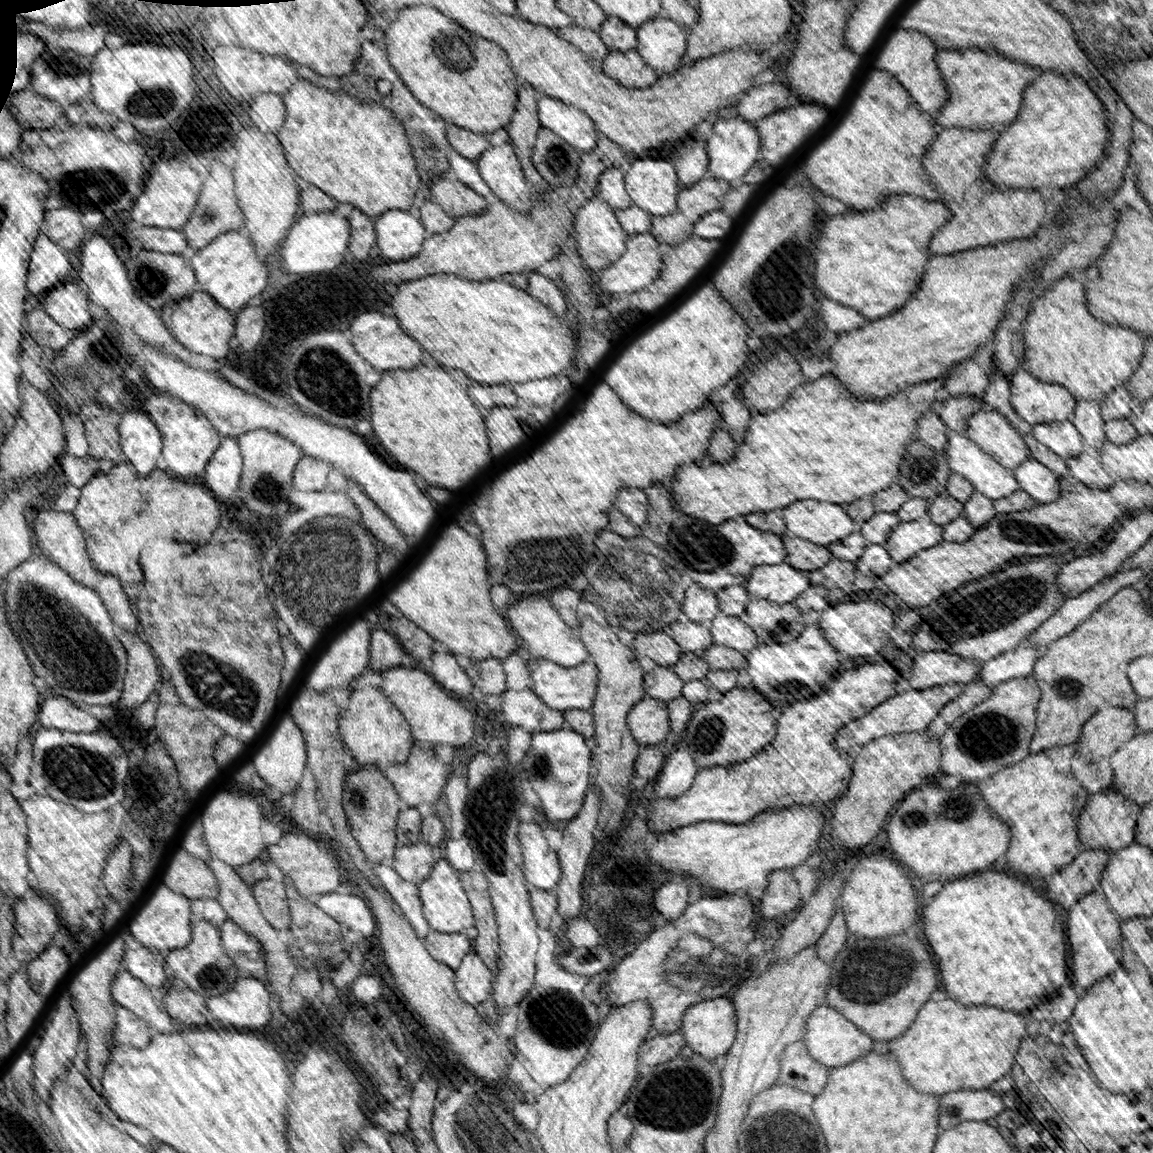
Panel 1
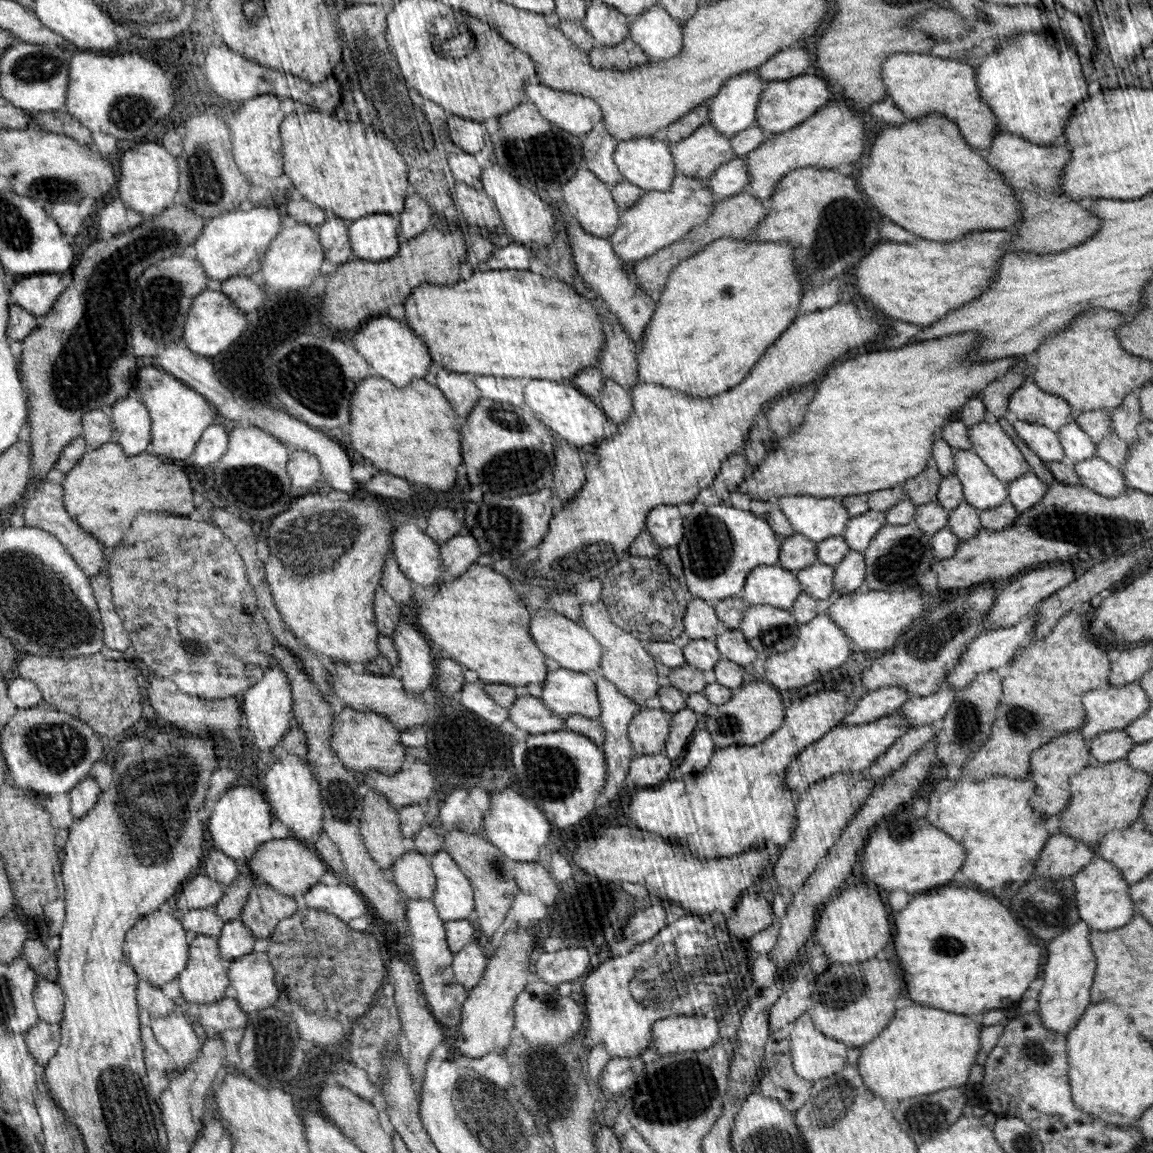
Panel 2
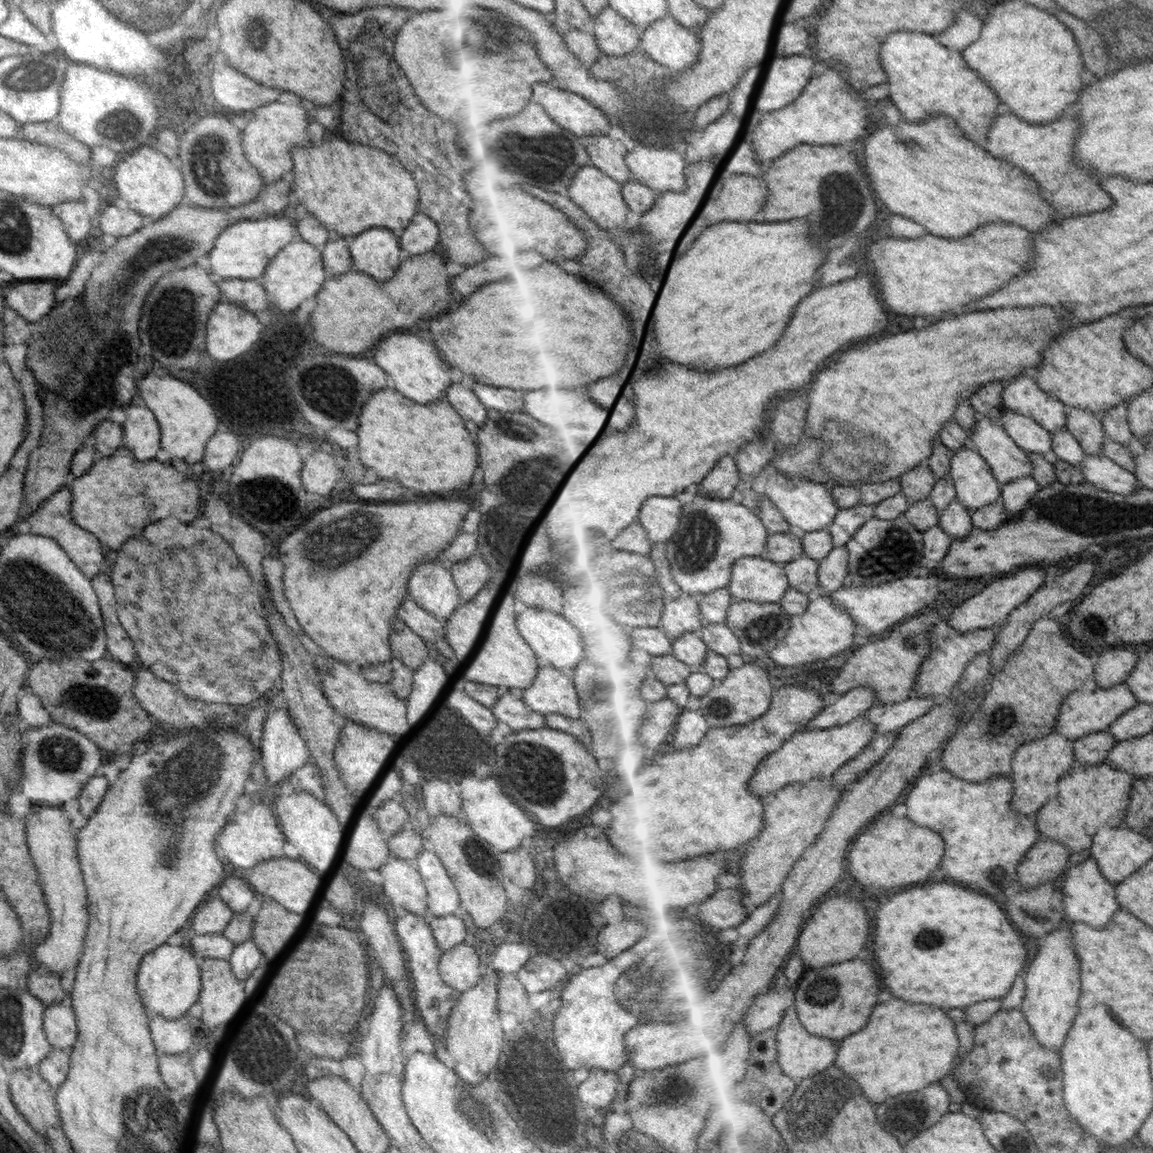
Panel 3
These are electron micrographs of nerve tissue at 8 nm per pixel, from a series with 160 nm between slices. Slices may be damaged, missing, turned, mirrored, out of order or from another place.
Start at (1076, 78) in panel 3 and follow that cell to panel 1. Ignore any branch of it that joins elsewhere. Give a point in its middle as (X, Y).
(987, 91)

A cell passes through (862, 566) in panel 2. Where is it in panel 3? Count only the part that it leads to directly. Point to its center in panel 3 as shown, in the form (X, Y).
(834, 568)

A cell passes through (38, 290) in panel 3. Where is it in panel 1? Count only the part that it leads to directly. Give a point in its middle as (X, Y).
(68, 307)

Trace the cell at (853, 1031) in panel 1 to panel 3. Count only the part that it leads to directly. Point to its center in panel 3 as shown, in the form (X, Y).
(801, 1055)

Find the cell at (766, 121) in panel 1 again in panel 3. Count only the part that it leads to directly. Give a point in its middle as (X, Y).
(779, 80)

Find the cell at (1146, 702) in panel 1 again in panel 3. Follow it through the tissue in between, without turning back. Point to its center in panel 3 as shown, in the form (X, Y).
(1093, 750)

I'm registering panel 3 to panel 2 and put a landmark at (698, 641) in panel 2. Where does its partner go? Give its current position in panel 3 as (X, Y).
(686, 629)

